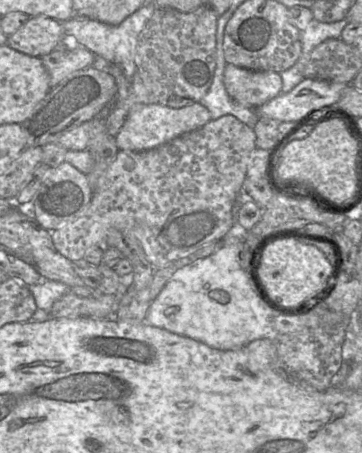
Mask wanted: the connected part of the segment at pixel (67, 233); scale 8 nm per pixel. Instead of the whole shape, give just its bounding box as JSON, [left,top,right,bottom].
[51,115,256,269]

